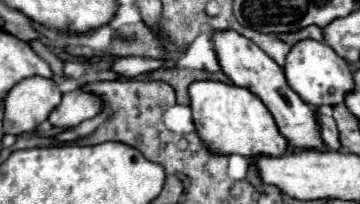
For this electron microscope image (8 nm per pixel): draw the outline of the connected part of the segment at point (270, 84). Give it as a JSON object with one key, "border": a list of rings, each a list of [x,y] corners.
{"border":[[[217,30],[211,36],[211,40],[213,40],[215,52],[217,52],[217,60],[219,60],[221,70],[229,76],[229,80],[233,84],[249,88],[253,94],[257,94],[263,100],[263,104],[273,114],[281,134],[289,140],[289,146],[293,146],[297,150],[303,150],[303,148],[325,150],[325,144],[319,136],[319,124],[313,116],[315,108],[309,106],[307,102],[303,102],[299,98],[299,94],[289,88],[289,84],[285,82],[283,68],[279,68],[261,48],[257,48],[251,40],[247,40],[245,36],[241,36],[235,30]]]}

